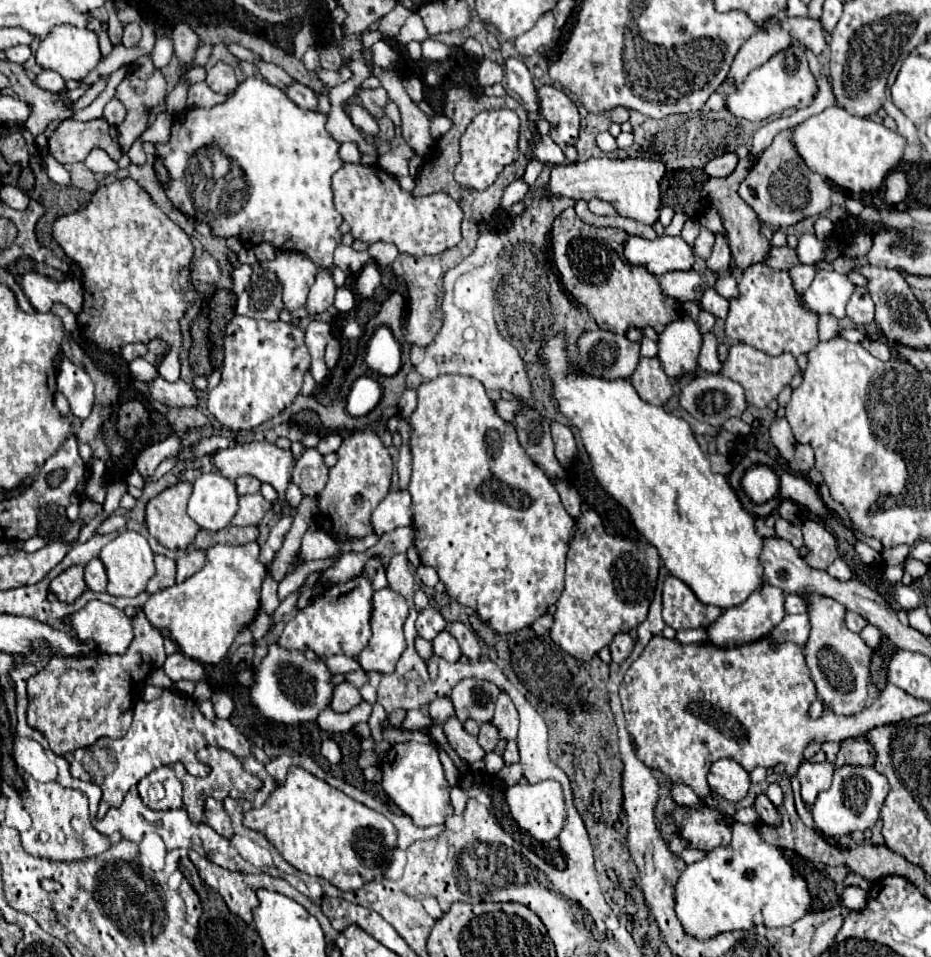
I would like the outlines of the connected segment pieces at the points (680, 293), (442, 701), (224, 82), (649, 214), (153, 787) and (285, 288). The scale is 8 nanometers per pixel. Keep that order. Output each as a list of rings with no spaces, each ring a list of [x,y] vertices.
[[[670,271],[670,273],[664,273],[660,279],[660,289],[662,293],[666,293],[668,297],[680,301],[680,303],[686,303],[686,301],[694,301],[698,303],[700,297],[702,297],[702,279],[696,271]]]
[[[438,697],[438,699],[434,699],[430,703],[430,715],[432,715],[432,719],[436,723],[442,725],[446,719],[454,717],[456,713],[454,713],[454,705],[452,705],[452,701],[448,697]]]
[[[218,63],[208,71],[206,83],[212,91],[222,93],[222,95],[232,95],[238,87],[238,79],[234,75],[234,69],[226,63]]]
[[[628,157],[628,159],[590,159],[584,163],[570,163],[570,165],[554,165],[550,183],[546,193],[564,195],[572,199],[590,201],[592,197],[604,199],[614,205],[614,209],[622,217],[630,217],[644,225],[652,225],[658,221],[660,215],[660,179],[664,177],[666,167],[662,161],[644,159],[644,157]]]
[[[158,767],[150,775],[146,775],[138,783],[138,793],[140,793],[144,805],[148,805],[150,809],[166,811],[166,809],[178,809],[178,807],[182,807],[182,783],[176,779],[172,767]]]
[[[278,253],[274,261],[259,262],[274,273],[282,285],[282,301],[286,309],[298,309],[306,303],[308,291],[316,279],[318,267],[302,253]]]

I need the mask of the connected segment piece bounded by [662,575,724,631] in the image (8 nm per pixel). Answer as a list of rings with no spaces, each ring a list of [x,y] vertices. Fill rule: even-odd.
[[[668,575],[662,591],[664,621],[674,629],[700,629],[710,627],[724,609],[698,601],[694,591],[682,579]]]

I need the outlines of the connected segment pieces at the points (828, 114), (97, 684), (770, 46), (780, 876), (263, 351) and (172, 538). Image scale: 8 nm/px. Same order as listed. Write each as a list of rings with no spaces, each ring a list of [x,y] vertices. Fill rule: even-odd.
[[[836,105],[796,125],[790,141],[810,171],[824,175],[852,193],[880,189],[886,175],[902,161],[906,145],[906,139],[896,131],[890,131],[872,119],[854,117]]]
[[[142,607],[132,617],[134,641],[124,655],[64,657],[52,655],[42,673],[28,681],[28,725],[38,729],[56,755],[90,747],[100,737],[118,739],[132,723],[132,709],[142,695],[144,679],[166,661],[162,635],[146,619]]]
[[[770,19],[764,25],[764,31],[758,31],[754,37],[750,37],[738,51],[728,73],[728,83],[732,87],[740,87],[750,71],[764,65],[772,55],[786,49],[788,45],[790,35],[776,23],[776,19]]]
[[[734,823],[732,831],[734,837],[728,847],[714,849],[706,855],[706,859],[688,865],[676,885],[676,915],[682,921],[686,933],[698,939],[710,939],[716,937],[718,933],[734,931],[734,929],[750,929],[752,925],[786,927],[802,919],[812,903],[804,877],[792,869],[792,865],[774,845],[766,845],[758,837],[756,825]]]
[[[236,315],[226,327],[222,381],[210,391],[208,409],[232,431],[252,429],[276,417],[294,401],[308,369],[310,353],[302,329],[282,321],[256,321]]]
[[[180,481],[146,505],[146,527],[168,549],[188,549],[200,527],[186,515],[192,483]]]

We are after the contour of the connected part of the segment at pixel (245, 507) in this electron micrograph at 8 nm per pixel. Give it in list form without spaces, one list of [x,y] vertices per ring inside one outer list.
[[[260,493],[256,495],[242,495],[240,497],[240,507],[236,515],[232,517],[230,525],[246,527],[246,525],[258,525],[258,521],[266,515],[266,511],[272,509],[272,503],[266,501]]]

